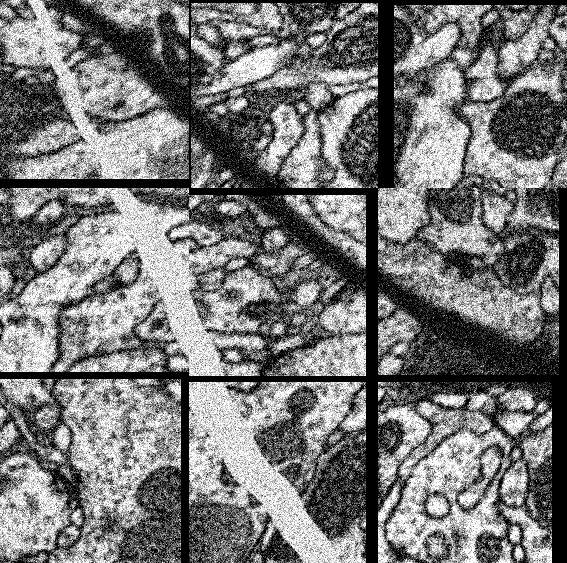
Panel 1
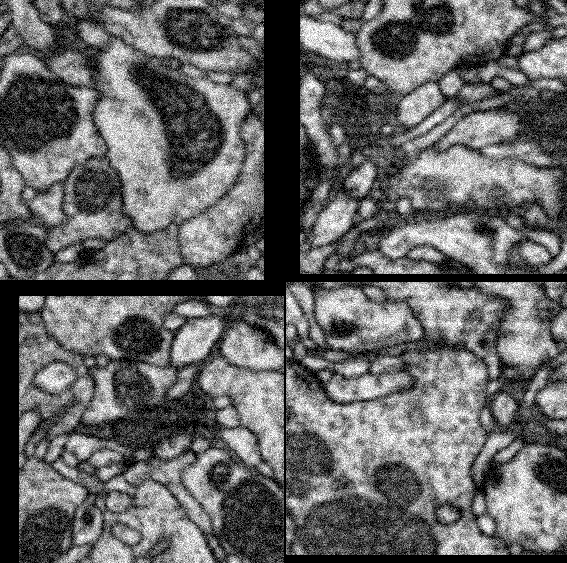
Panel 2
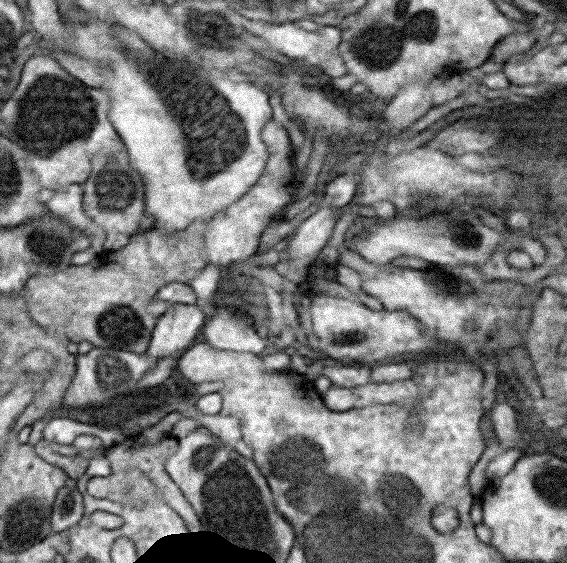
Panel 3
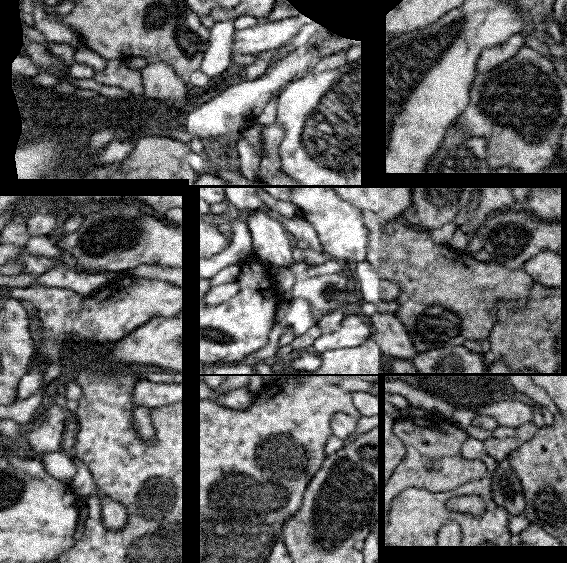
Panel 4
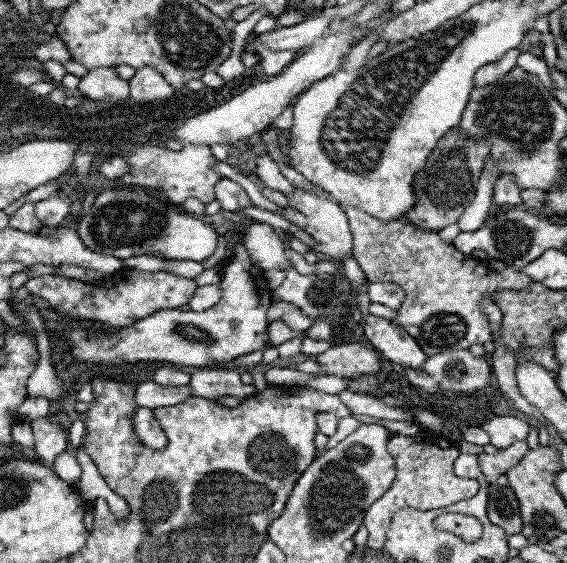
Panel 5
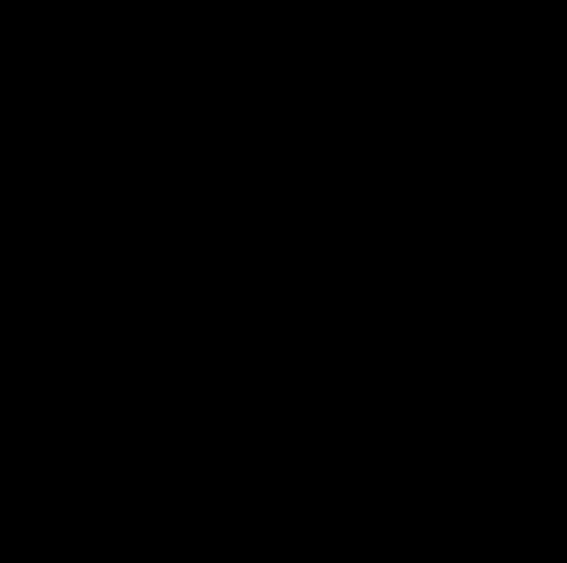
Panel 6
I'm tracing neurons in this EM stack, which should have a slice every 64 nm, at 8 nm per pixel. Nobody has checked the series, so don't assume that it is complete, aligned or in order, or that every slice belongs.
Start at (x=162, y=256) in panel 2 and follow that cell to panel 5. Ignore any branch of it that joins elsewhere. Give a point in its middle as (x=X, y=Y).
(x=437, y=279)

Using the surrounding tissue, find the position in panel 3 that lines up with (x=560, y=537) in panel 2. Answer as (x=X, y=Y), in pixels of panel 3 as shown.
(x=558, y=546)

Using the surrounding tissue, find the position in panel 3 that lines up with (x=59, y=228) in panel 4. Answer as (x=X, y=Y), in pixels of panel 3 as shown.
(x=499, y=220)

